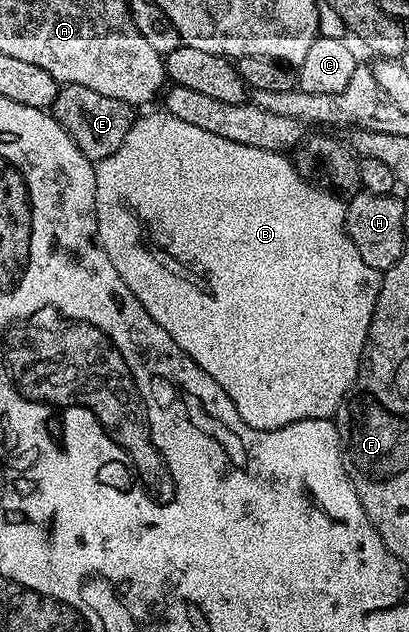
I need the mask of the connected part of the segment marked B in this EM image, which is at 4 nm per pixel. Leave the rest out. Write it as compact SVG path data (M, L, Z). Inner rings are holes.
M167 111L159 112L148 113L145 117L144 114L137 116L136 122L132 124L126 135L126 139L122 139L122 147L118 147L118 151L114 151L114 155L95 162L96 236L100 246L106 251L110 263L114 263L114 271L118 271L118 275L122 275L122 283L126 283L126 287L130 287L130 291L138 299L138 303L142 303L142 307L146 307L150 319L154 319L154 323L158 323L158 327L162 327L162 331L166 331L170 335L170 339L174 339L174 343L178 343L178 347L182 347L182 351L186 351L186 355L190 355L190 359L194 359L194 363L198 363L198 367L202 367L202 371L206 371L206 375L210 375L210 379L214 379L214 383L218 383L218 387L222 387L222 391L226 391L226 395L230 395L230 403L234 403L234 407L238 407L238 415L242 415L242 419L250 427L277 429L278 427L286 427L290 423L298 423L302 419L335 418L337 409L347 397L352 384L356 382L356 376L360 370L360 360L364 354L364 344L368 338L368 328L372 322L382 280L381 270L370 267L370 263L363 261L362 255L358 255L358 247L354 247L354 243L350 239L346 227L348 211L345 202L335 192L329 191L305 177L289 158L287 161L287 156L284 153L266 151L258 147L246 147L246 143L230 143L230 139L210 135L210 131L202 131L202 127L194 127L191 123L182 123L182 119L174 119L174 115L170 115Z

